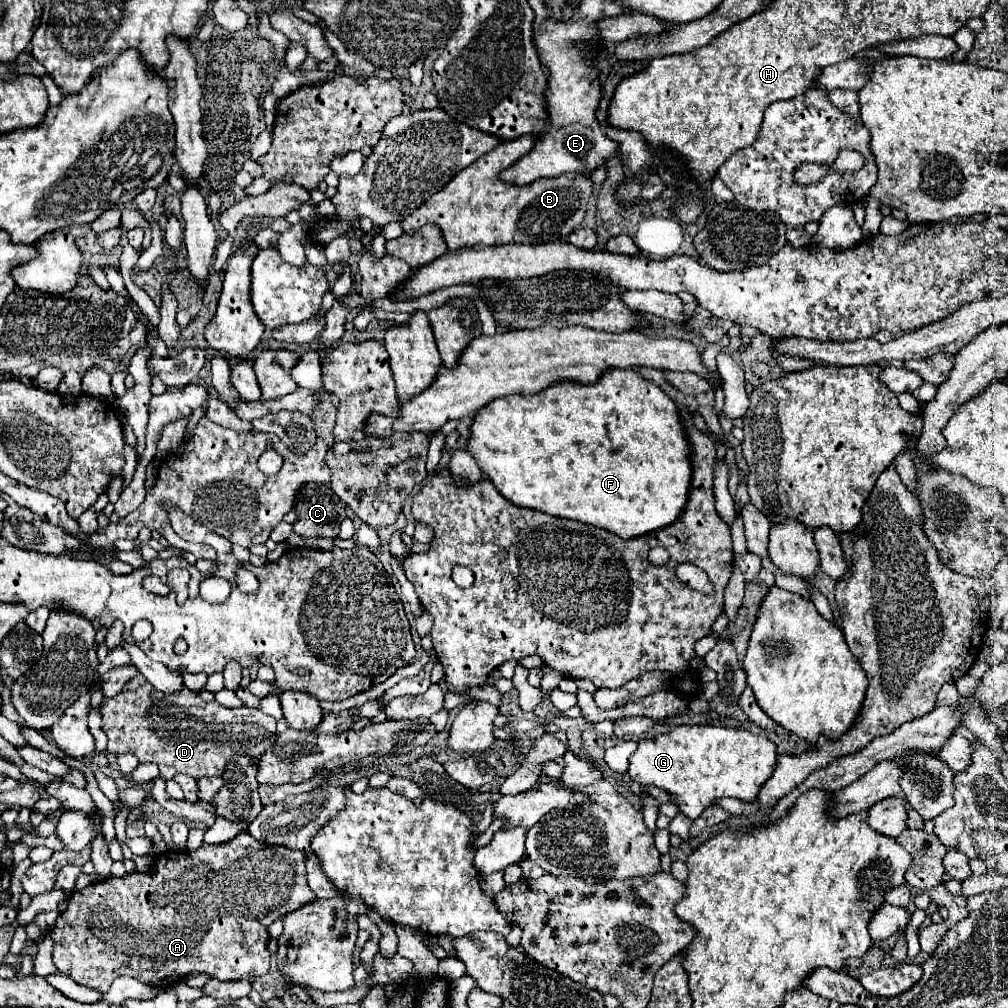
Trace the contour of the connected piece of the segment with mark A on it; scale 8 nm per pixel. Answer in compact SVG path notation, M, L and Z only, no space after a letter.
M241 831L239 835L235 835L227 843L201 845L195 851L165 851L165 853L155 857L151 873L137 873L135 871L135 873L127 873L123 877L109 877L101 883L87 885L83 891L71 893L67 909L59 915L55 927L51 929L53 939L55 939L53 963L55 963L59 973L69 975L75 983L89 987L89 989L97 989L97 991L109 991L113 979L121 977L121 975L135 977L141 983L147 983L147 985L153 985L153 987L159 987L159 989L173 987L177 981L187 977L191 971L207 973L209 977L215 977L219 981L239 981L239 979L249 979L249 975L261 977L269 971L269 963L271 963L271 953L267 949L267 943L271 939L269 931L267 931L269 925L275 919L287 915L289 911L295 911L297 907L301 907L301 905L305 905L313 899L315 899L315 895L313 895L313 891L309 891L309 885L305 883L305 855L301 851L291 851L287 847L261 843L261 841L253 839L247 831Z

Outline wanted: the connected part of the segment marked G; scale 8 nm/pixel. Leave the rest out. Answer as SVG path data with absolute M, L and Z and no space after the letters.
M671 725L671 731L655 739L641 739L637 751L629 759L629 775L641 785L657 785L677 799L681 813L697 819L705 807L719 797L737 797L755 801L759 787L771 777L777 761L777 745L765 735L755 735L745 727L715 727L715 725Z

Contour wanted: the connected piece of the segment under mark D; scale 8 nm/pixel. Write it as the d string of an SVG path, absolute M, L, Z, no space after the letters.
M135 675L125 683L123 691L111 699L103 699L101 703L101 715L103 715L103 731L109 737L107 751L113 755L133 753L141 763L155 763L159 767L159 777L171 779L177 773L185 773L191 777L213 777L223 775L225 767L231 759L243 755L243 757L261 757L271 743L277 741L277 719L265 715L261 709L251 707L239 707L229 709L219 705L217 701L205 703L197 691L191 691L183 687L175 693L163 693L151 687L143 675Z

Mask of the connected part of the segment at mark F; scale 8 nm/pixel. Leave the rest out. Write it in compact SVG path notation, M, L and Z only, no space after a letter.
M631 367L609 369L593 385L583 385L583 383L577 383L577 381L559 381L559 383L553 383L553 385L545 387L543 391L539 391L535 395L507 395L507 397L499 397L499 399L489 401L485 407L481 407L475 413L469 443L467 443L467 451L475 457L483 475L489 477L493 481L493 485L497 487L497 491L505 499L509 499L511 503L527 507L527 509L537 509L537 511L543 511L543 513L549 513L549 515L555 515L555 517L567 517L567 519L575 519L575 521L595 525L595 527L603 527L603 529L615 533L621 539L639 537L643 533L651 533L651 531L657 531L657 529L673 523L687 503L687 491L689 491L689 483L691 483L689 443L687 443L685 431L679 423L677 405L655 383L643 379Z

